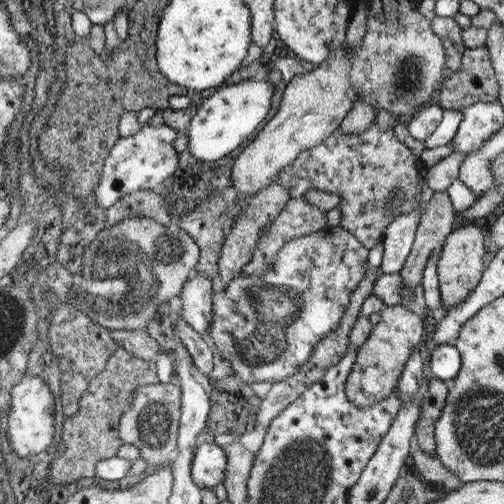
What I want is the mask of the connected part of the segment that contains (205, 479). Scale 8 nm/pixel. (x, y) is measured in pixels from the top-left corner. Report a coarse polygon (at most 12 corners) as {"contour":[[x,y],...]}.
{"contour":[[201,444],[191,462],[199,488],[215,488],[227,472],[227,454]]}

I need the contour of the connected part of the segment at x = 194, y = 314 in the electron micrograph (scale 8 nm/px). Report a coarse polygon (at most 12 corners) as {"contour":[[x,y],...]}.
{"contour":[[211,280],[183,284],[181,320],[203,338],[213,322]]}

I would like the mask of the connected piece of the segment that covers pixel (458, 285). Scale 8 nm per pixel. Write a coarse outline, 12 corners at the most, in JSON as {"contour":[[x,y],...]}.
{"contour":[[483,222],[453,228],[439,248],[443,308],[457,306],[485,270]]}

